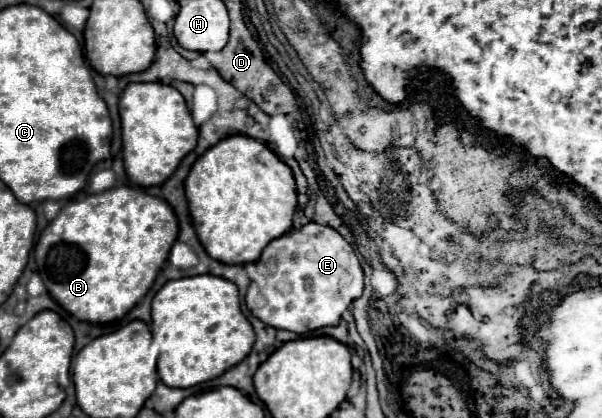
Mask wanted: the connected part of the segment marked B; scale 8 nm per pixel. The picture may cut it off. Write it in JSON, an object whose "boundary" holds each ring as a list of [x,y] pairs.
{"boundary":[[[123,184],[123,186],[115,186],[115,188],[109,188],[109,190],[99,192],[99,194],[87,194],[87,196],[81,198],[81,200],[69,200],[69,202],[61,208],[59,216],[41,232],[41,236],[39,236],[39,240],[37,240],[37,246],[35,246],[35,264],[37,264],[39,276],[41,276],[43,284],[45,284],[45,288],[49,290],[51,298],[57,300],[69,314],[73,314],[75,318],[79,318],[79,320],[83,320],[83,322],[107,324],[107,322],[113,322],[113,320],[123,318],[123,316],[147,294],[147,290],[149,290],[151,284],[155,282],[155,278],[157,278],[163,262],[165,262],[167,256],[169,256],[171,246],[173,246],[175,240],[177,240],[177,232],[179,232],[179,228],[177,228],[177,218],[175,218],[175,214],[173,214],[173,208],[171,208],[165,200],[147,194],[147,192],[145,192],[143,188],[139,188],[139,186],[127,186],[127,184]]]}

